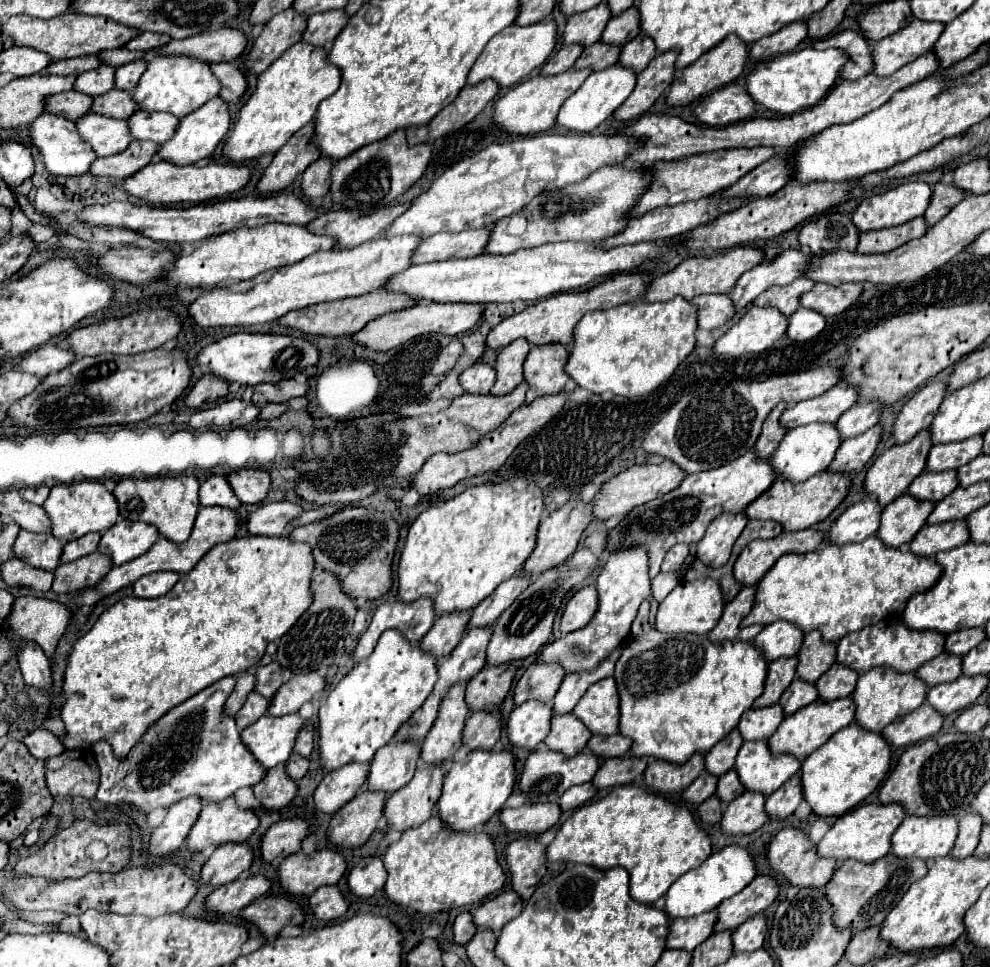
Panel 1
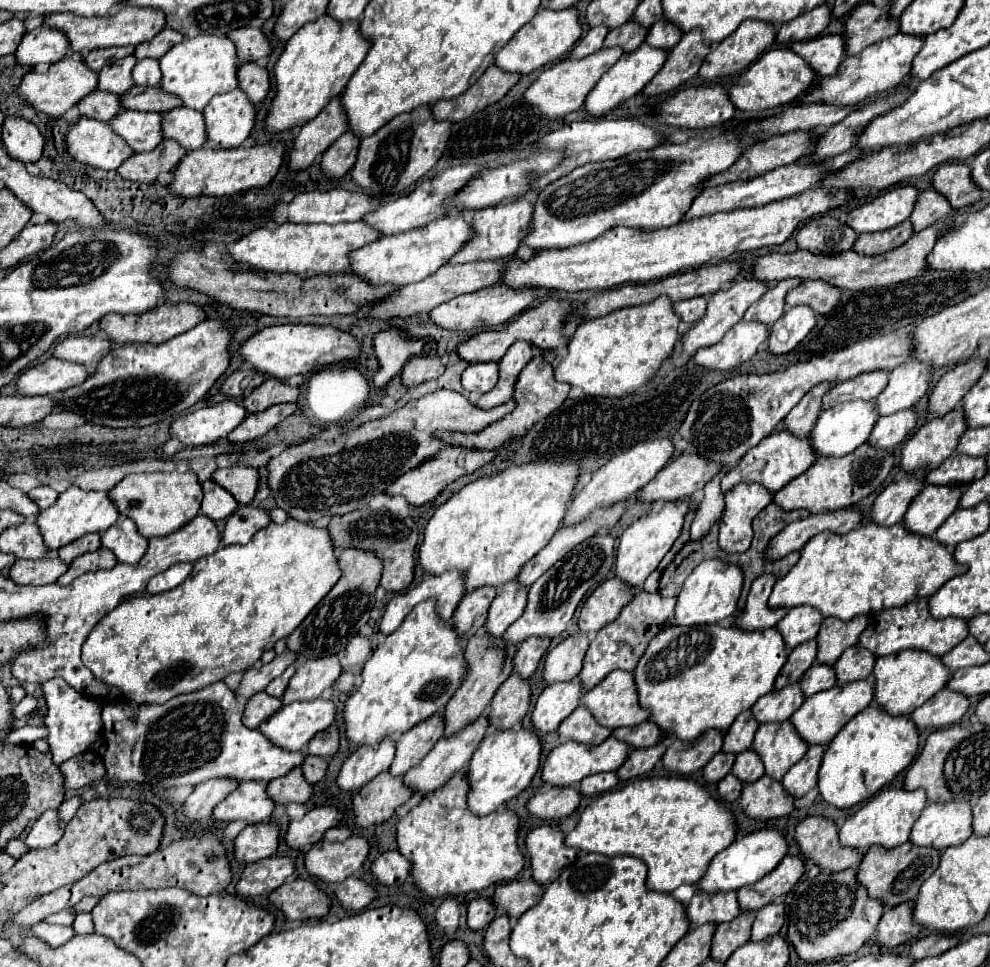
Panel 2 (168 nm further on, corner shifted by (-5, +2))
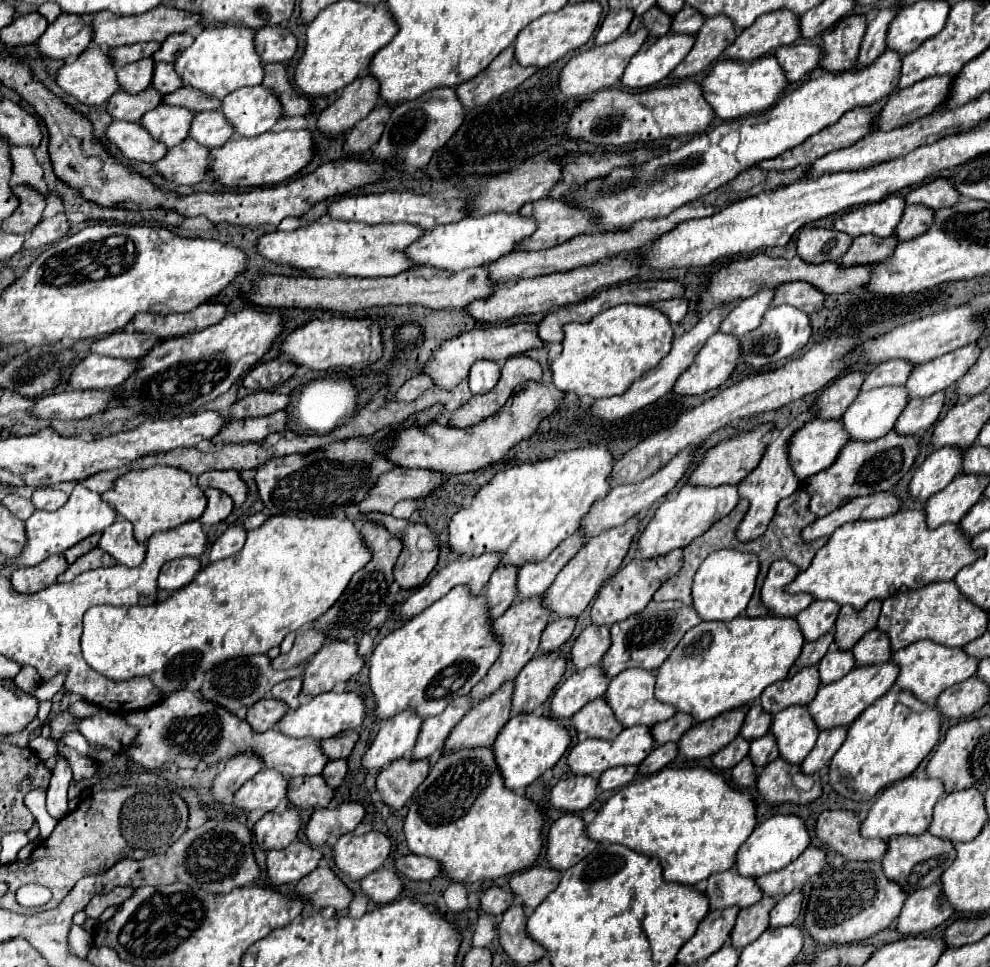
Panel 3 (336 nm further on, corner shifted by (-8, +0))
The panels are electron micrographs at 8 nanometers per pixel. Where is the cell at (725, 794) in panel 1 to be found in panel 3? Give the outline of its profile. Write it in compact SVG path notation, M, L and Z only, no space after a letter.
M766 733L764 737L754 739L750 743L750 757L752 757L752 763L758 769L766 767L766 763L772 763L778 757L778 747L776 747L774 735L772 733Z

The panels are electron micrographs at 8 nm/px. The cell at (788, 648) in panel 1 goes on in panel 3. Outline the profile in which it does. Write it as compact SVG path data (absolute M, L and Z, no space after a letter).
M814 601L810 607L800 611L800 615L796 615L796 619L804 633L804 639L816 641L824 633L828 633L834 627L838 611L840 611L840 605L832 603L832 601Z

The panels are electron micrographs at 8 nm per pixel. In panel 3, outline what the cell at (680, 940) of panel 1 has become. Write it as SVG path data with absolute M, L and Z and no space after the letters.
M736 869L712 873L708 877L706 895L710 897L710 909L724 909L730 905L738 905L740 909L744 909L762 899L756 877L742 877Z

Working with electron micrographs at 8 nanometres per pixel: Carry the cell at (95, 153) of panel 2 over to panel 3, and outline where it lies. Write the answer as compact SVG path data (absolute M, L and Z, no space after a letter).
M112 121L108 127L108 141L130 161L156 163L168 153L164 143L152 139L138 121Z

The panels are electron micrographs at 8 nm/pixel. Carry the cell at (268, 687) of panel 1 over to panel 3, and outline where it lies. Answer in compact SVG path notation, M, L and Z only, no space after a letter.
M288 679L288 681L282 681L272 687L272 697L288 703L290 709L296 709L300 705L300 701L298 701L300 689L302 689L302 679Z

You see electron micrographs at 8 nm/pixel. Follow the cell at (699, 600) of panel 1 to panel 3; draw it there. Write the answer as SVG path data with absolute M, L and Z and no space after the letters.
M720 549L708 555L706 561L700 565L692 585L692 597L694 597L694 607L698 615L704 621L730 621L742 615L756 589L758 573L760 573L760 561L754 553Z

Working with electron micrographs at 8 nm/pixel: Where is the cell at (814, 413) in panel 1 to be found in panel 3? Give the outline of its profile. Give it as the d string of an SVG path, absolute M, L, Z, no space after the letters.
M890 359L888 363L878 363L874 371L866 375L862 391L870 391L884 385L904 385L914 367L916 367L914 363L908 363L904 359Z

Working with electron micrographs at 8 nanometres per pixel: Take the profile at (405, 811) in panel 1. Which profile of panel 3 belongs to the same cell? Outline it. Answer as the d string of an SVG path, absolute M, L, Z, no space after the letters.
M506 681L494 695L476 703L452 729L444 749L492 745L496 741L496 735L502 731L504 723L508 723L510 719L512 693L514 681Z

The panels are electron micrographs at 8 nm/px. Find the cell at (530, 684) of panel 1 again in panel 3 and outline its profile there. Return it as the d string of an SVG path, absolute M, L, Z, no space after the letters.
M590 625L586 627L572 647L572 663L576 669L586 669L602 661L610 647L610 627Z

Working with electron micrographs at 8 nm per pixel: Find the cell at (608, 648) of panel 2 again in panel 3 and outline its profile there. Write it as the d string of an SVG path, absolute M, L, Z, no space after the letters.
M650 601L644 611L628 617L622 623L612 625L612 629L610 629L612 631L612 647L602 657L604 673L608 675L608 679L612 679L628 667L644 667L644 669L656 671L660 667L660 663L664 663L664 659L668 659L668 655L672 653L672 647L676 647L676 643L680 643L684 633L688 629L696 627L700 621L702 619L700 619L700 615L696 615L696 609L684 605L682 601L664 601L664 603Z

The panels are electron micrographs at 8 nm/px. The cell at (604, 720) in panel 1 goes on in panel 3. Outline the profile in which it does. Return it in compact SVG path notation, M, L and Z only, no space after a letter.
M626 669L622 671L620 675L616 675L612 681L610 681L610 687L604 695L604 699L608 701L608 705L612 707L616 719L624 725L624 727L632 727L632 725L656 725L660 721L666 721L670 719L676 709L666 705L666 703L660 703L654 699L654 685L656 685L656 673L654 671L648 671L648 669Z

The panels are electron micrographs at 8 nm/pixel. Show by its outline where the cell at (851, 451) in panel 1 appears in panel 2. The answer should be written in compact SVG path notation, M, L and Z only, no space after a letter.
M905 409L889 417L881 417L873 427L873 433L869 435L867 443L873 445L875 449L891 451L907 437L907 433L915 427L915 421L917 421L917 415L913 409Z

